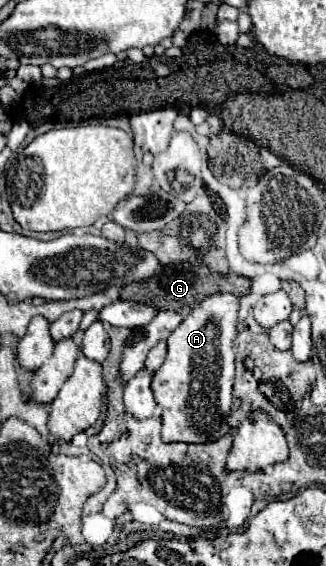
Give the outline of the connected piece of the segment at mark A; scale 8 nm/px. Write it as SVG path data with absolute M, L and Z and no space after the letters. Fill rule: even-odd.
M231 293L207 297L167 337L167 359L151 379L151 391L163 409L163 443L211 443L231 431L227 415L233 407L235 353L231 345L237 333L237 301Z

